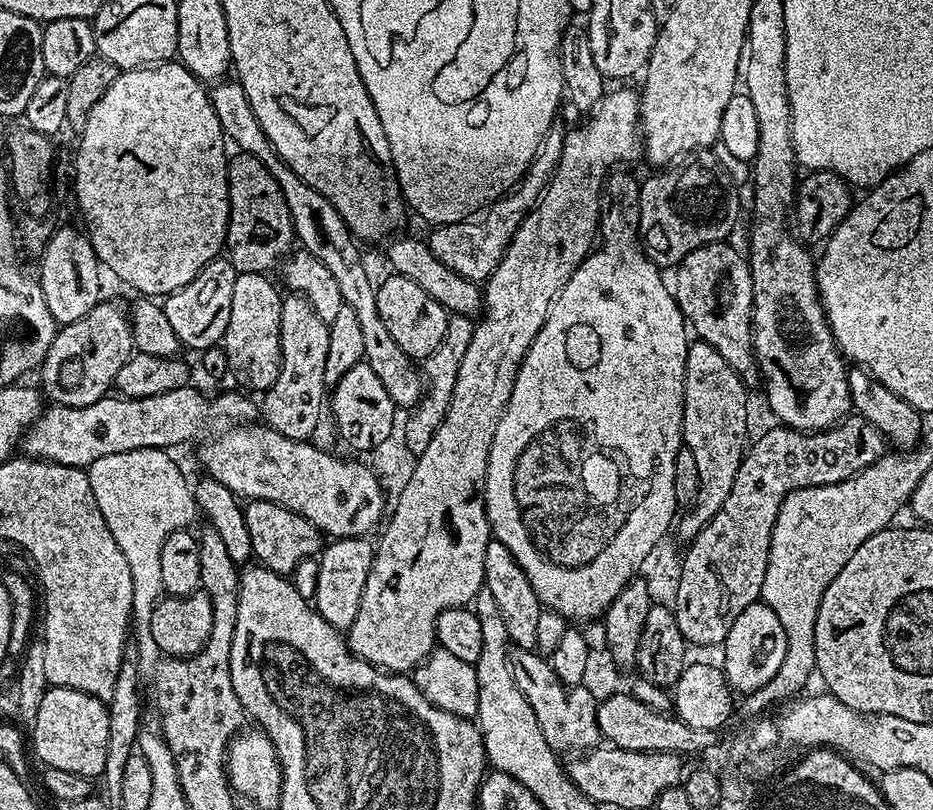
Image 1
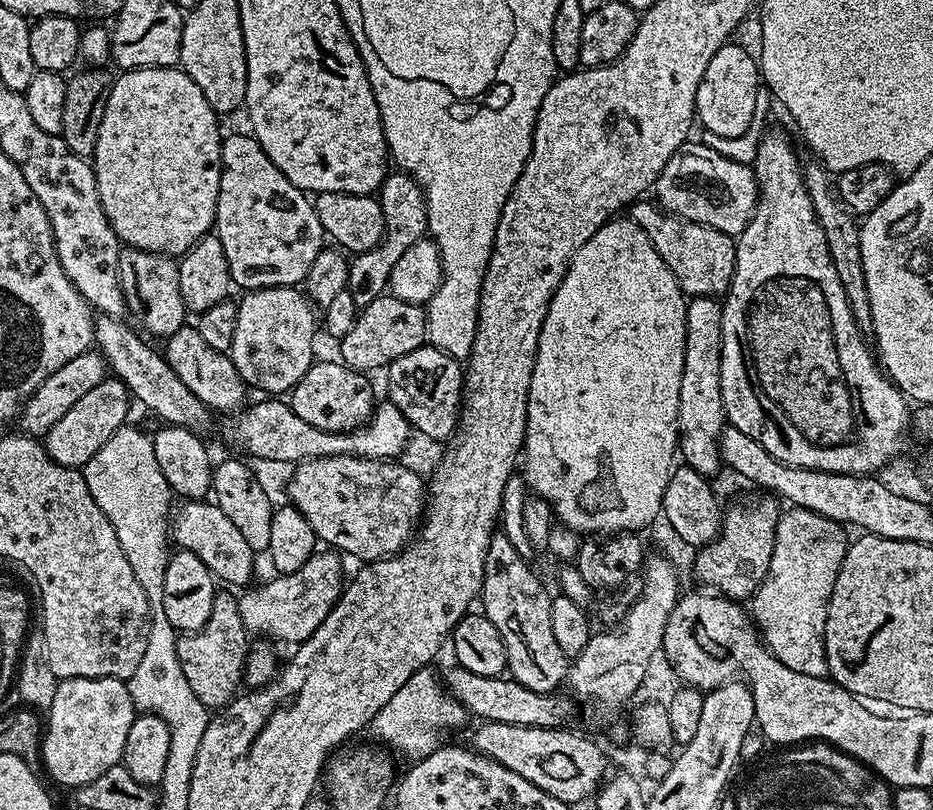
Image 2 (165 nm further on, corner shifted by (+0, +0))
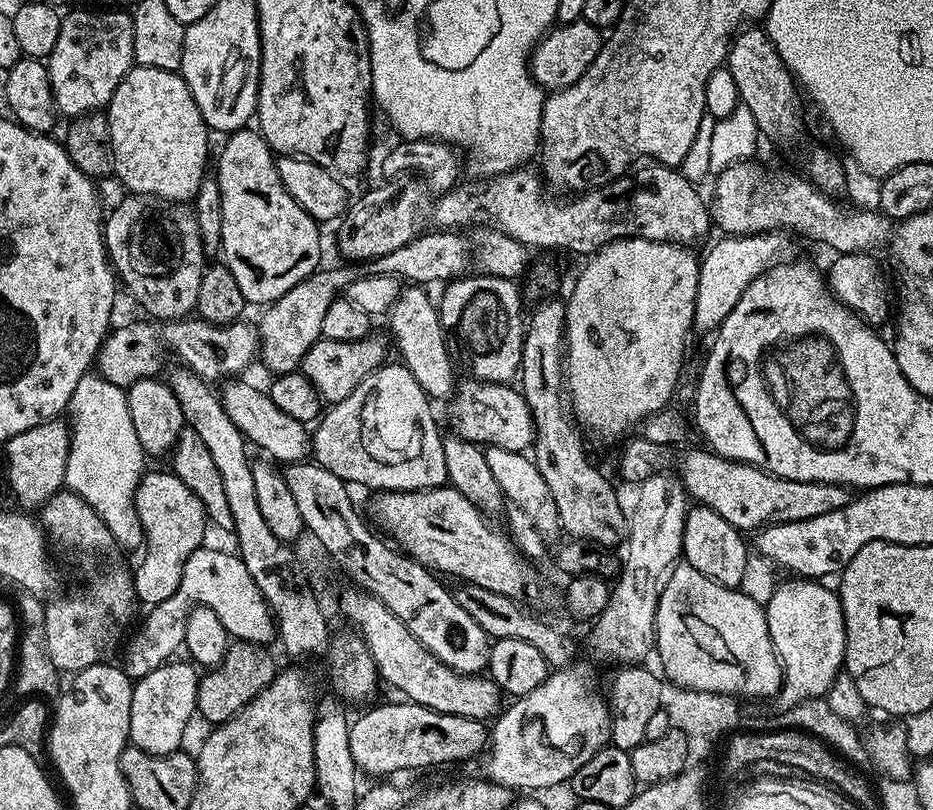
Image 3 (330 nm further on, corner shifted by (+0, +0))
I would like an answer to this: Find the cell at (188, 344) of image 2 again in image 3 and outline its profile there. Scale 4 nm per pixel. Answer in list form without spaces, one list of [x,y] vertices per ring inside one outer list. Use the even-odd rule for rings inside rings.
[[[232,378],[221,388],[224,389],[219,389],[218,395],[222,406],[226,414],[230,414],[230,422],[238,426],[238,430],[249,445],[257,444],[265,452],[261,452],[265,457],[284,466],[299,464],[309,459],[310,432],[309,429],[304,429],[307,428],[305,421],[290,418],[286,410],[278,410],[278,406],[274,406],[274,402],[263,387],[255,388],[254,385],[247,384],[244,378]]]

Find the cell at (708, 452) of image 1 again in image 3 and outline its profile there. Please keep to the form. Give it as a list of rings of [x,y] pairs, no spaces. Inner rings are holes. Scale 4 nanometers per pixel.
[[[786,230],[760,232],[752,236],[728,234],[719,238],[720,240],[701,257],[692,315],[693,325],[697,329],[711,331],[719,327],[754,278],[764,275],[774,266],[792,263],[800,254],[794,240],[796,238]]]

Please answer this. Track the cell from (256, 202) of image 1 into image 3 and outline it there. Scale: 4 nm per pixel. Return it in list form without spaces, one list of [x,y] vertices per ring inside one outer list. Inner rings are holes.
[[[255,127],[239,128],[225,140],[228,141],[221,146],[220,157],[214,160],[214,179],[218,182],[218,190],[222,190],[222,262],[230,274],[234,274],[245,302],[268,306],[321,267],[321,225],[313,216],[306,214],[294,198],[290,198],[286,186],[282,186],[282,178],[278,178],[277,157]]]

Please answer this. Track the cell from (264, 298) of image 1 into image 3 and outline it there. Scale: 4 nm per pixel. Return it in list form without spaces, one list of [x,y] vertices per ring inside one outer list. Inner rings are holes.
[[[438,228],[432,231],[436,232],[422,232],[406,246],[376,259],[359,261],[357,264],[341,264],[342,266],[336,268],[317,269],[302,283],[288,290],[282,298],[273,301],[263,311],[265,313],[256,328],[261,362],[263,360],[265,366],[276,376],[297,371],[306,351],[316,340],[321,339],[322,321],[330,303],[358,278],[394,276],[414,284],[429,286],[432,282],[444,284],[465,275],[472,264],[472,246],[469,239],[467,242],[463,233],[454,230]]]

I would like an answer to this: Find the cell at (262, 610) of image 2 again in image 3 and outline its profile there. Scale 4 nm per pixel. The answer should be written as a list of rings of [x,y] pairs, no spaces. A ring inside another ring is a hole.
[[[198,547],[190,554],[190,558],[186,558],[178,590],[174,590],[170,598],[151,605],[147,609],[148,617],[137,630],[136,636],[127,637],[122,648],[122,667],[134,682],[158,670],[160,664],[169,663],[175,657],[172,655],[181,651],[186,638],[186,618],[194,606],[214,610],[214,614],[218,614],[222,621],[222,626],[226,626],[229,637],[237,641],[268,646],[271,645],[271,640],[273,643],[277,639],[272,609],[262,598],[252,575],[246,570],[246,562],[242,562],[235,551],[223,552],[220,548],[208,547]]]

